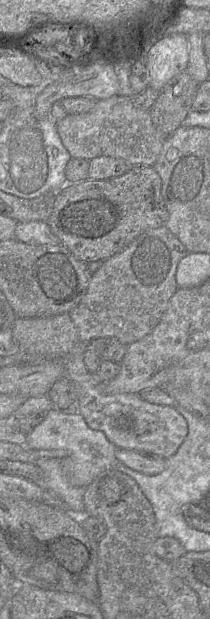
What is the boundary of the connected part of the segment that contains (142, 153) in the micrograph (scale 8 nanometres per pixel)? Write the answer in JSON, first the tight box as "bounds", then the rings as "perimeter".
{"bounds":[56,95,165,166],"perimeter":[[[115,95],[98,102],[86,113],[68,114],[56,122],[60,139],[73,158],[91,160],[100,156],[122,159],[130,166],[153,166],[165,135],[153,123],[150,111],[135,107],[133,97]]]}

